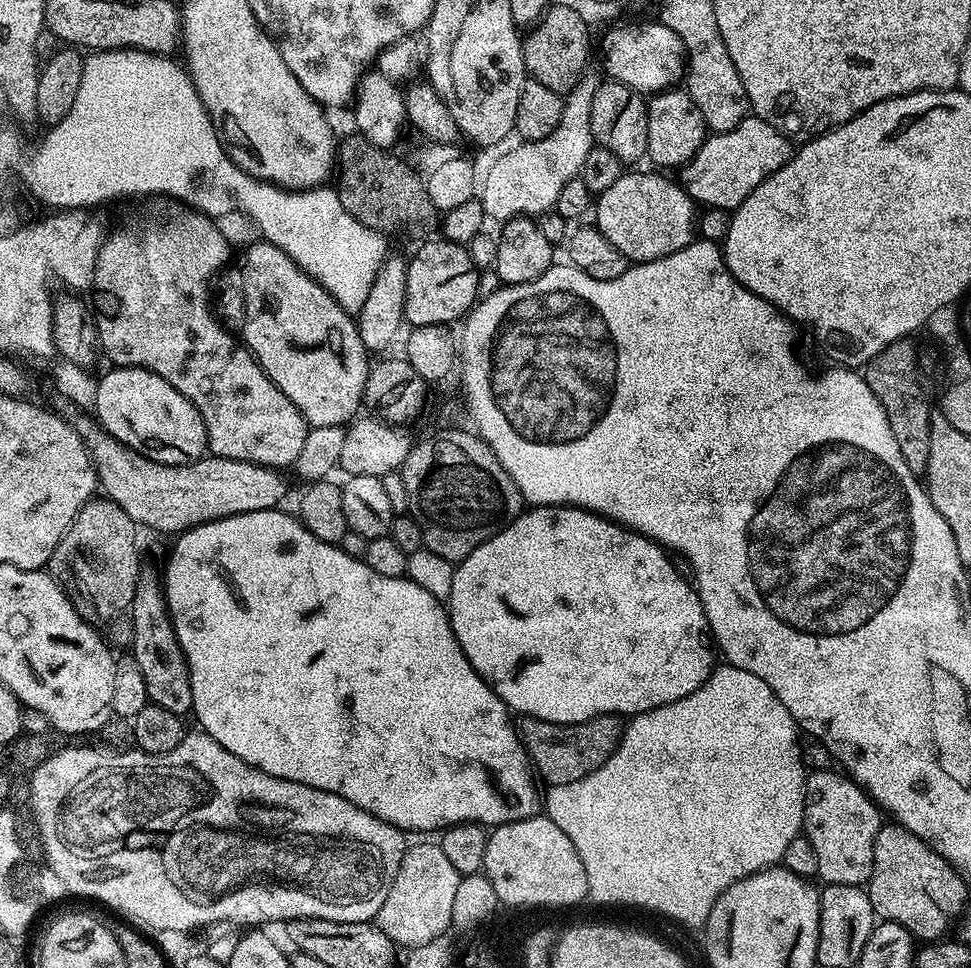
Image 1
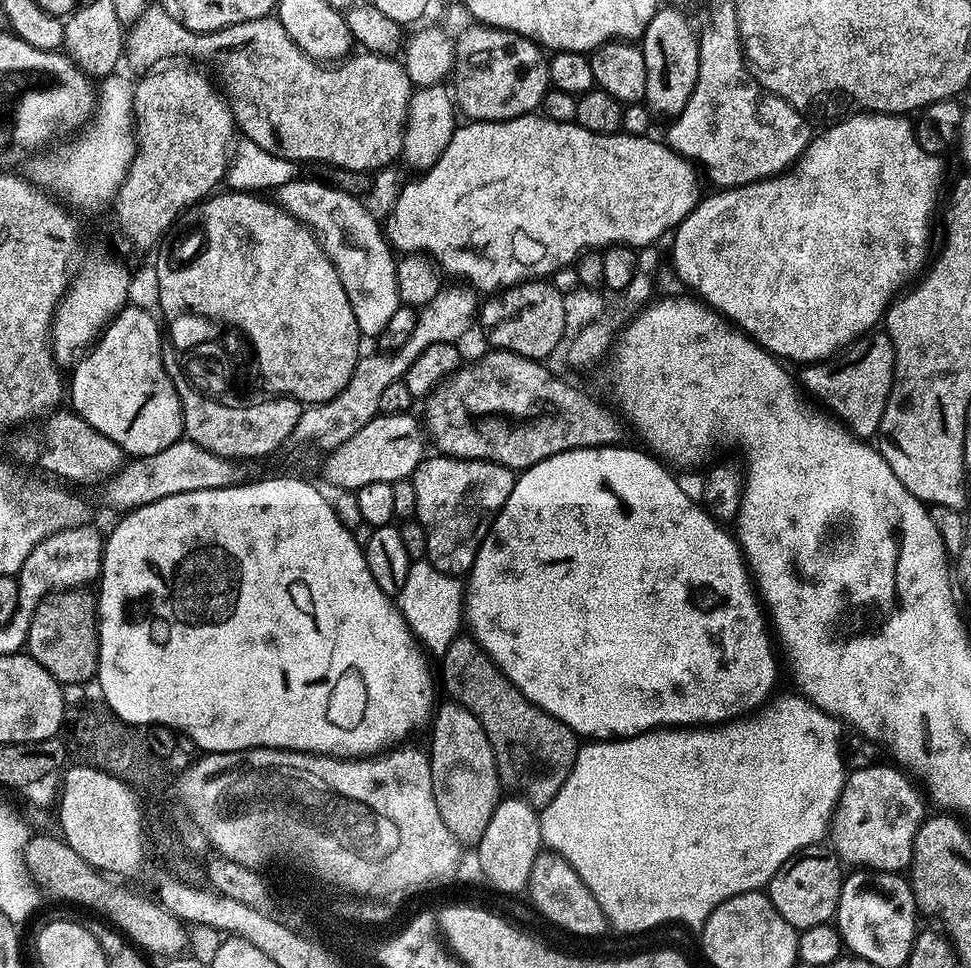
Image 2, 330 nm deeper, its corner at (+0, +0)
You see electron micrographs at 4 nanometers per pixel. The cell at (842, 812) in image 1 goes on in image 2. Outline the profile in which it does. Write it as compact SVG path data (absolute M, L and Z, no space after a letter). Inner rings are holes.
M877 762L874 766L851 770L845 775L844 789L840 791L830 825L831 847L845 865L900 874L912 863L914 838L926 816L925 801L917 785L899 767L891 767Z

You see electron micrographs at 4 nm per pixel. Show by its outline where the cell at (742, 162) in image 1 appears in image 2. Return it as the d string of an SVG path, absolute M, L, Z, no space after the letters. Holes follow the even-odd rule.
M543 114L519 116L513 120L478 120L464 122L450 138L446 150L417 180L412 180L400 192L396 205L392 208L392 217L386 222L386 236L393 249L401 253L427 253L445 273L453 272L456 276L465 276L467 283L477 293L496 294L505 288L526 280L551 277L559 268L569 267L576 257L589 250L603 250L614 244L631 246L639 250L645 244L656 244L663 232L671 233L696 208L702 199L700 180L696 177L697 169L693 161L673 152L667 143L652 140L651 135L630 136L613 134L603 136L586 130L581 124L554 122Z

